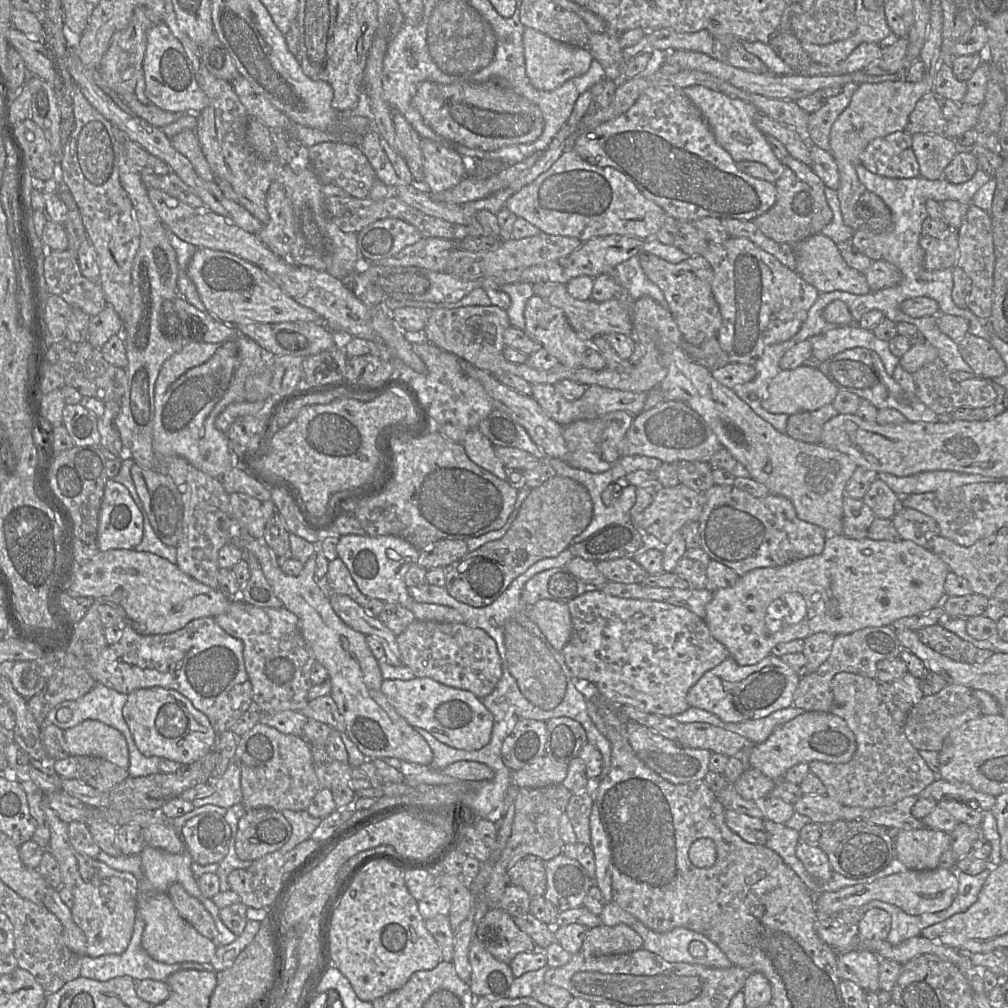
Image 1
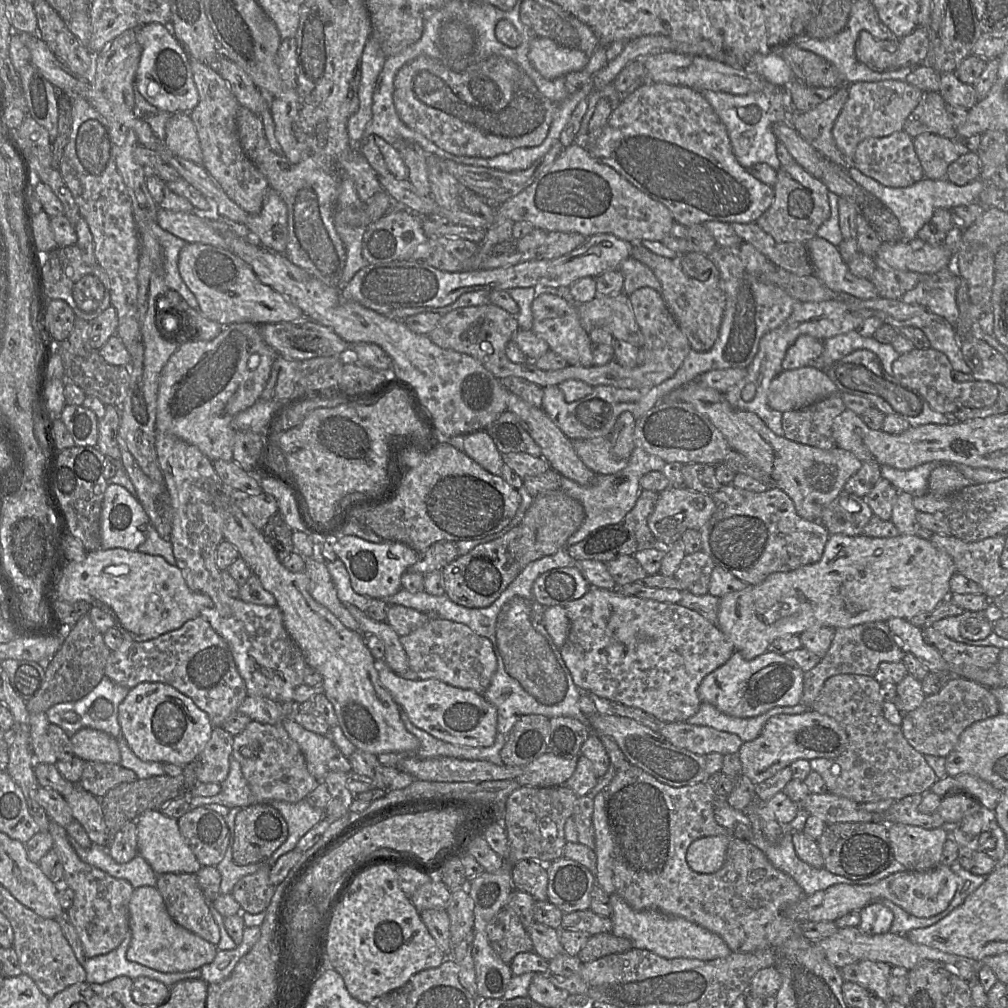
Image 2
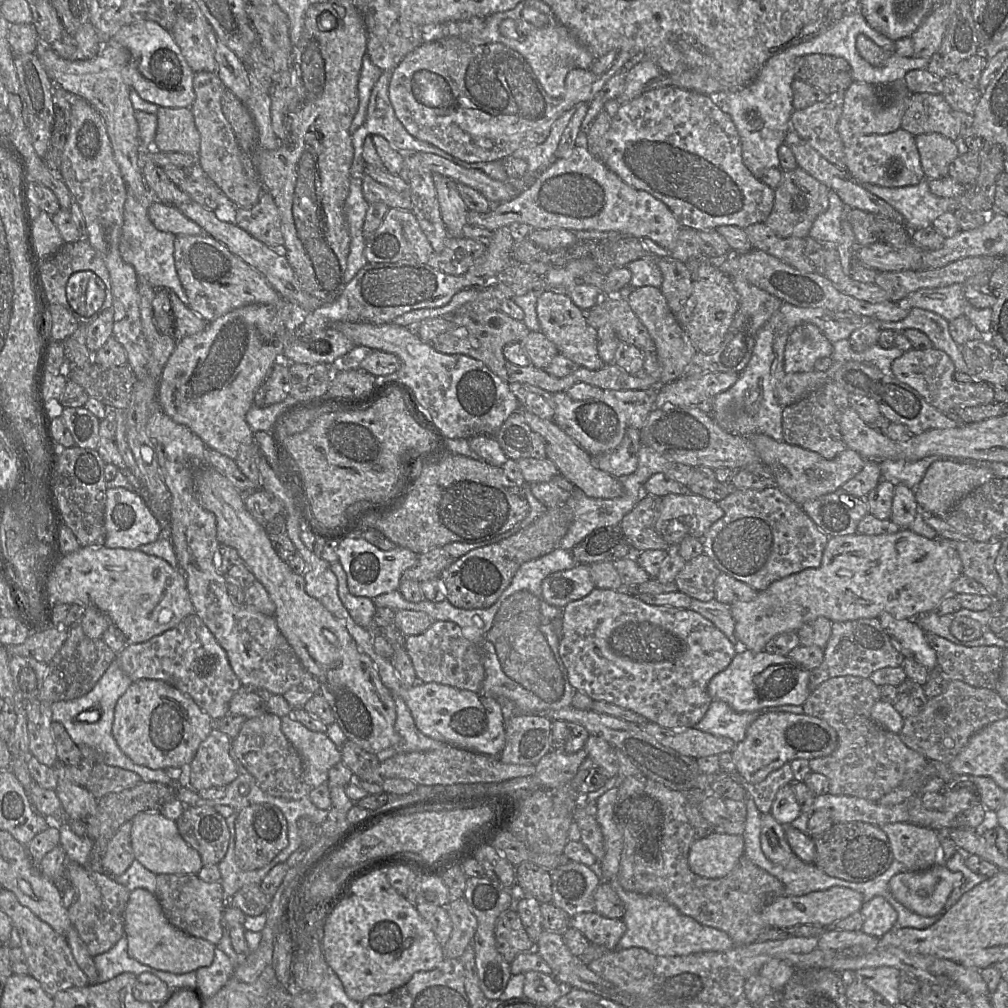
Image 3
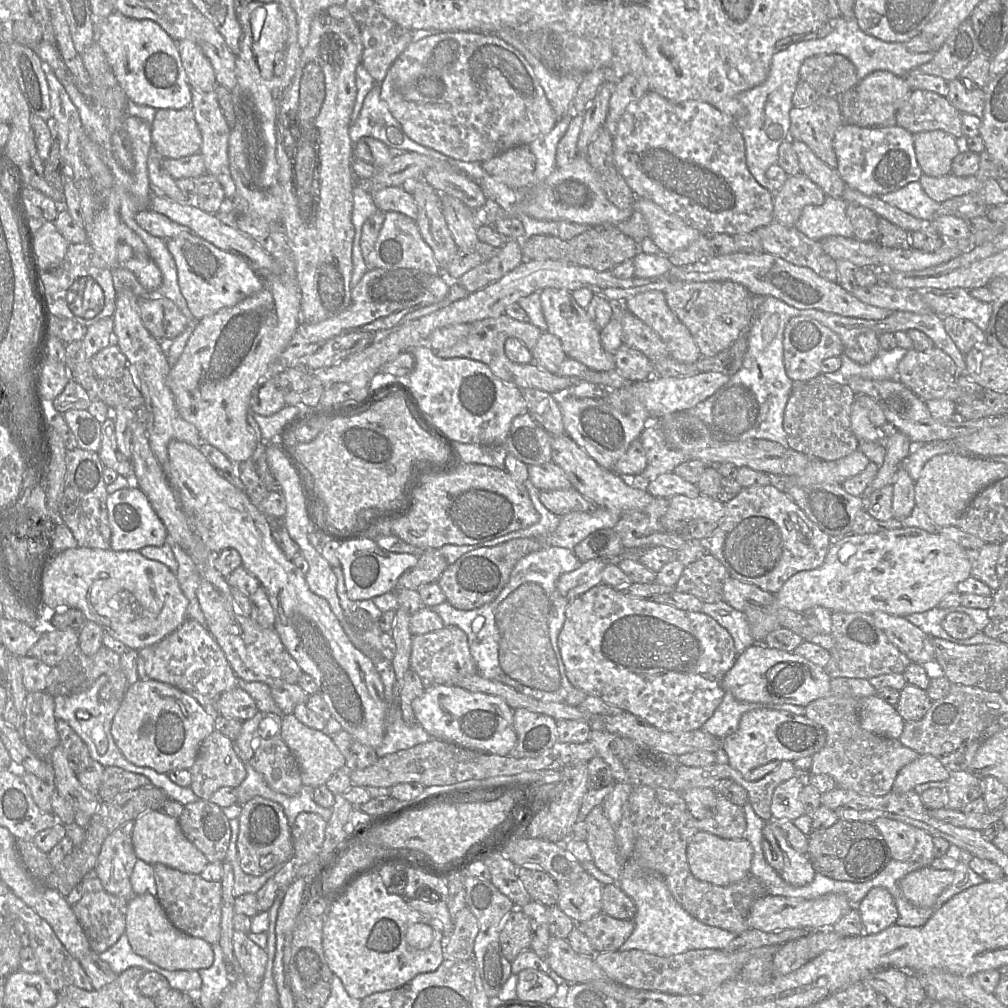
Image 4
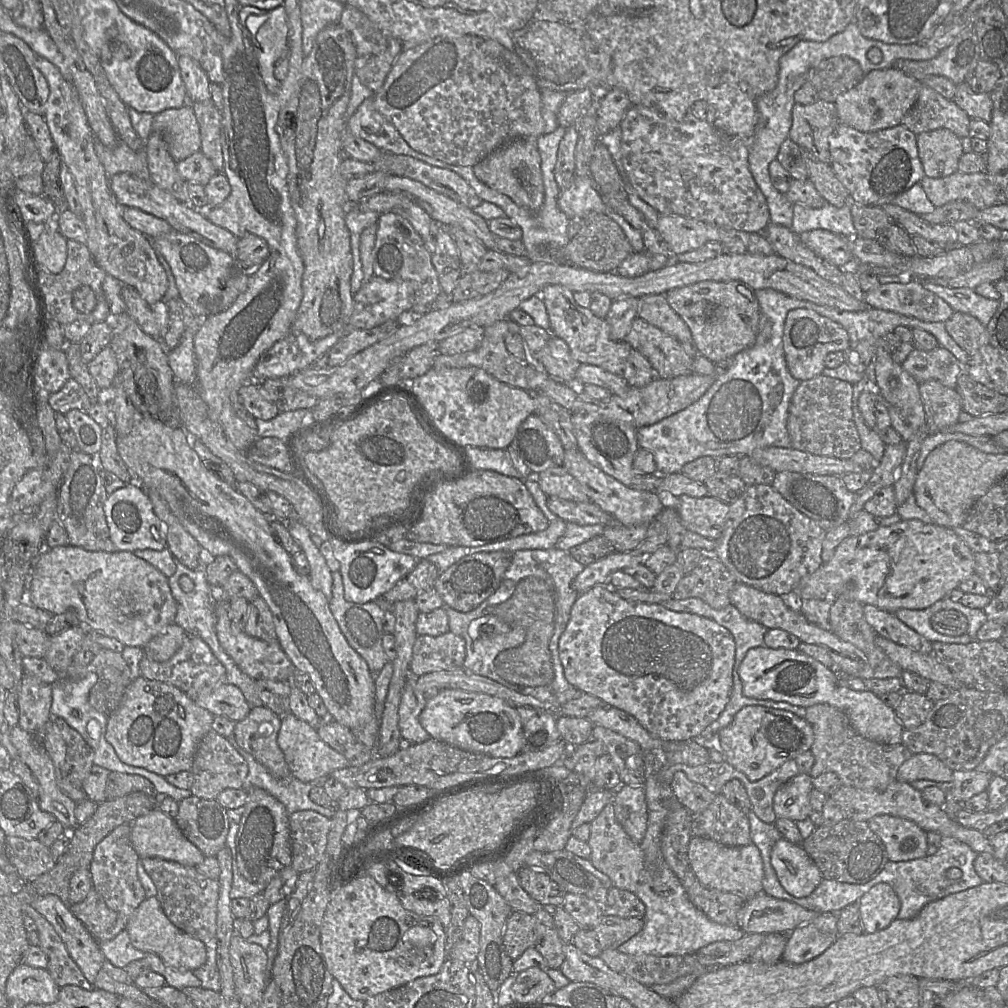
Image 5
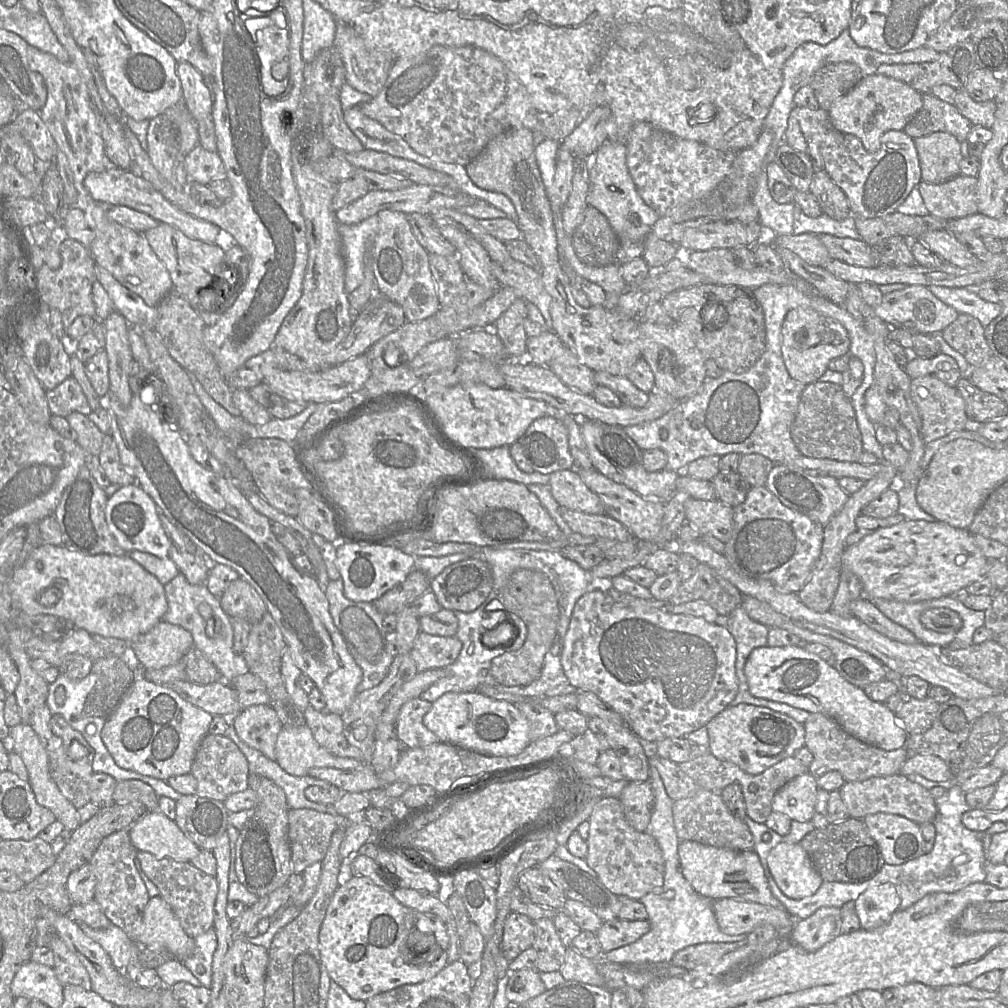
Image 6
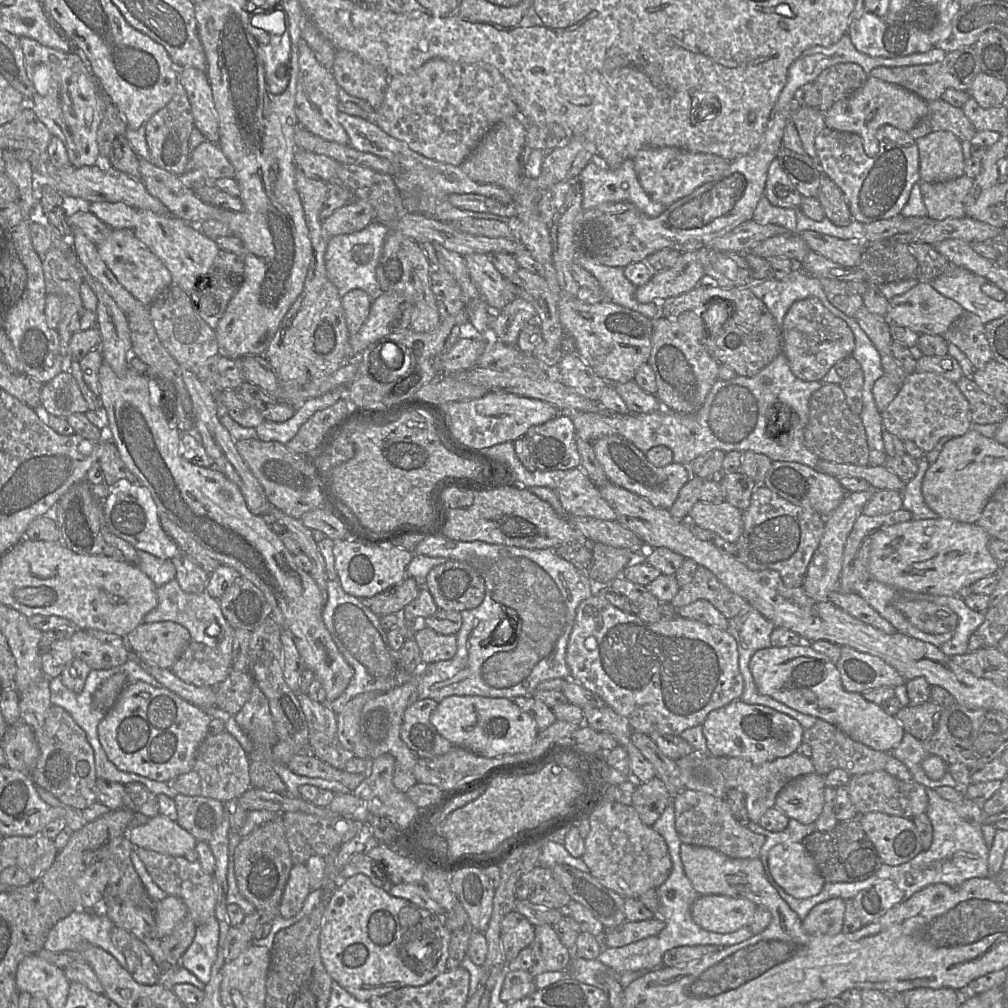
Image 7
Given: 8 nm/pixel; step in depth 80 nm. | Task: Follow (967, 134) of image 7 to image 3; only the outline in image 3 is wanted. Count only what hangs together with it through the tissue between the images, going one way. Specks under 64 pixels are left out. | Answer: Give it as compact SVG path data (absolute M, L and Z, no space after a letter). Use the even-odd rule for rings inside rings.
M912 93L901 128L913 136L939 133L956 141L960 135L952 112L942 94Z

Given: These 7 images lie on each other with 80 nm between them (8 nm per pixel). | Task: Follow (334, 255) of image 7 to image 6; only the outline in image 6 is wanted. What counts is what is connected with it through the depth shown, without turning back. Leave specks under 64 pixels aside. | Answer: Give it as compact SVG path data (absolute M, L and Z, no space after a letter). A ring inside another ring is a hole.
M377 215L371 216L357 224L338 224L342 239L345 260L345 291L354 291L364 280L364 271L368 253L379 230Z

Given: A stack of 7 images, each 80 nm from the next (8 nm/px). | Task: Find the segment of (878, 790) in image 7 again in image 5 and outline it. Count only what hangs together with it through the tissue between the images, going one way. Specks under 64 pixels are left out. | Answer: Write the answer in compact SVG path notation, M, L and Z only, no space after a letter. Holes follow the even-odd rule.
M896 779L894 782L889 784L887 788L883 791L867 791L867 790L861 790L851 786L842 785L836 792L834 792L832 795L827 797L832 798L836 802L836 804L839 806L839 808L843 812L845 818L847 819L868 822L871 818L877 815L890 815L890 816L895 816L899 818L904 818L914 822L920 828L922 828L925 832L936 832L940 834L942 837L955 838L967 844L978 855L980 855L981 853L988 853L993 855L993 852L994 852L993 847L990 844L989 839L987 839L982 832L976 829L966 828L960 825L955 819L951 819L947 815L947 813L943 810L942 807L924 800L922 792L915 789L910 783L901 782Z

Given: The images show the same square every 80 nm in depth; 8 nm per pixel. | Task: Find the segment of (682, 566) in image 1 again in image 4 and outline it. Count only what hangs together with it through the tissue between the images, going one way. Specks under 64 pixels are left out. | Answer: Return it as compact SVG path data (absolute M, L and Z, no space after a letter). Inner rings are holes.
M709 553L684 567L675 592L691 594L702 603L723 600L723 584L730 577L723 564Z

